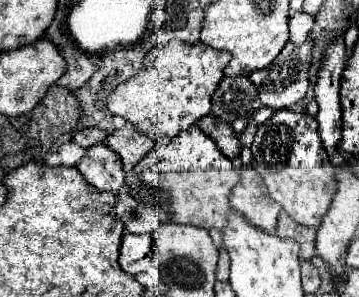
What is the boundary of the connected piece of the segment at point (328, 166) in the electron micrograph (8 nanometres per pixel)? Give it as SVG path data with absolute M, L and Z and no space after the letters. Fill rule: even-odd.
M290 109L276 111L266 123L258 127L252 143L252 165L262 175L268 195L282 205L282 209L300 225L318 227L324 213L330 209L334 185L334 169L322 147L318 135L318 121L308 113Z

